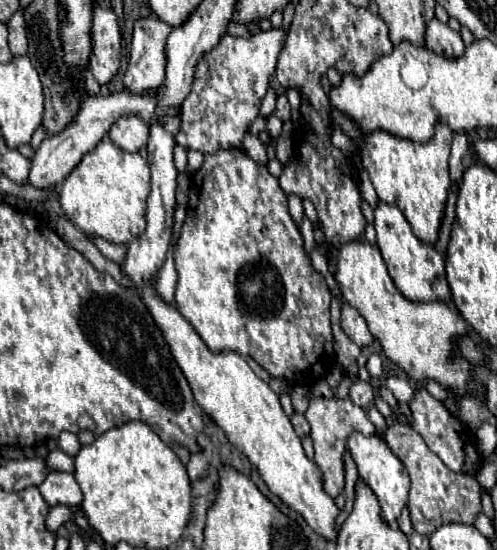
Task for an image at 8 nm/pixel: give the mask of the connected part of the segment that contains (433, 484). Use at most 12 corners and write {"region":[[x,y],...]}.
{"region":[[407,424],[385,432],[405,464],[419,534],[475,524],[481,488],[449,470]]}

